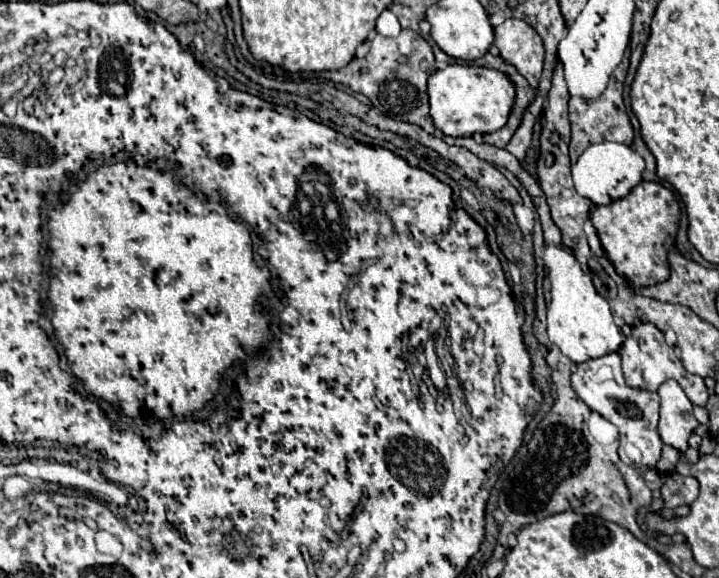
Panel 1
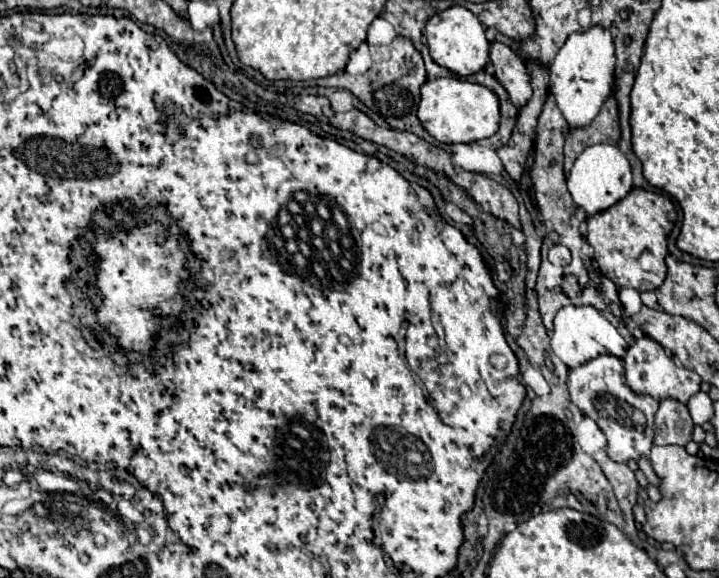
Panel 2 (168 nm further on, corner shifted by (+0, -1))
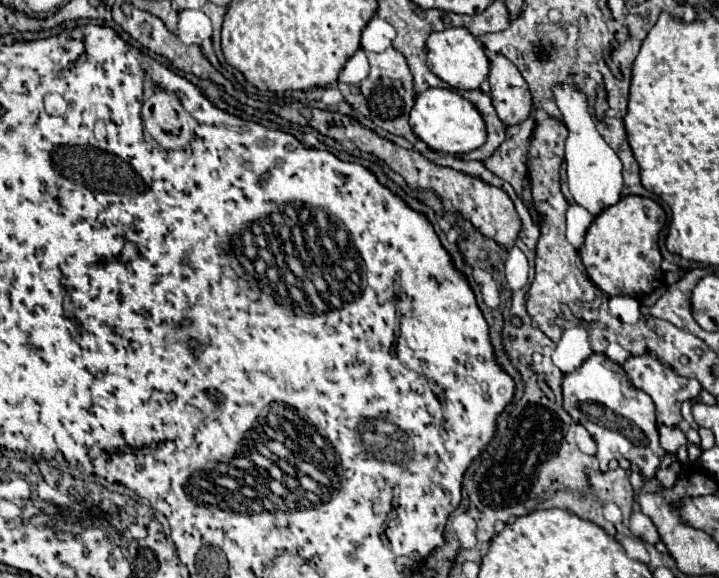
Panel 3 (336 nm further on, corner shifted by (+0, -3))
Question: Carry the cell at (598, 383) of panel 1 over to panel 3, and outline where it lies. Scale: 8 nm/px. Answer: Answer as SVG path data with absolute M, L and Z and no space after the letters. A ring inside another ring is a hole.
M605 354L587 358L577 372L567 374L563 380L563 408L575 422L583 424L597 442L595 456L601 462L603 472L607 472L609 460L625 458L631 464L637 464L645 478L655 476L657 466L665 456L663 448L659 448L655 404L651 396L631 384L619 364L611 362Z

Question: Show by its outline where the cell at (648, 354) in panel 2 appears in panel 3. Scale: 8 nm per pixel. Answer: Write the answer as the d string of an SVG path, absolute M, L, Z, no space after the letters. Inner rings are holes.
M651 354L631 356L623 364L623 370L627 372L627 376L631 378L631 382L633 382L635 388L641 388L643 392L647 392L653 398L653 402L657 406L657 420L663 422L663 424L667 424L667 426L677 426L683 420L683 416L681 416L681 404L685 400L691 400L693 396L699 396L699 392L701 392L701 384L695 378L679 376L671 366L663 364L661 360L657 360Z

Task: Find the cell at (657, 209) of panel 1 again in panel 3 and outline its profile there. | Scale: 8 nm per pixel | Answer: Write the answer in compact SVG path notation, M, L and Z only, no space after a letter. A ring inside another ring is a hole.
M623 196L619 204L603 210L589 226L585 244L579 250L587 276L609 296L627 294L637 300L647 298L663 286L659 232L665 226L665 210L651 198Z

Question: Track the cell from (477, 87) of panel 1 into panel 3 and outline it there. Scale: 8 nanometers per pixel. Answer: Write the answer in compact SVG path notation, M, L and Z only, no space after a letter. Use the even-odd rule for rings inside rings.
M427 88L415 98L415 106L411 110L411 128L413 132L429 144L433 150L443 154L465 154L485 144L487 140L487 124L481 110L465 100L451 88Z

